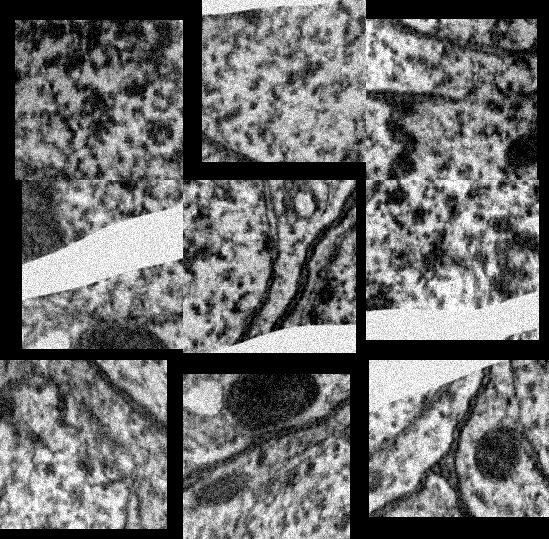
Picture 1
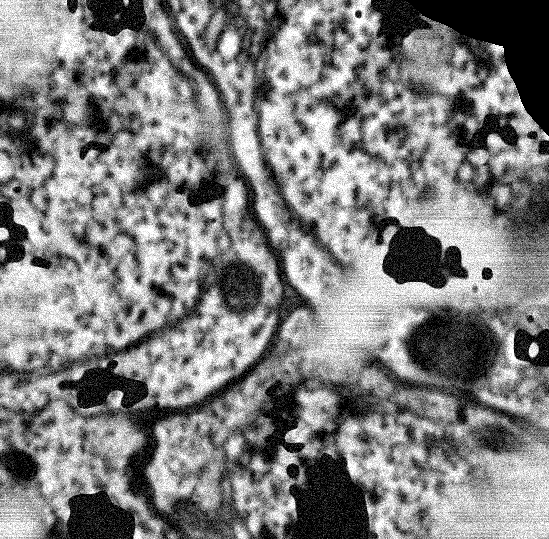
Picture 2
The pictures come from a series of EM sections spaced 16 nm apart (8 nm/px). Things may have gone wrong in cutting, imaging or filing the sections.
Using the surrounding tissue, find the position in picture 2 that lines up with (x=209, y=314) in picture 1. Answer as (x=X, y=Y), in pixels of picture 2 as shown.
(x=319, y=172)

